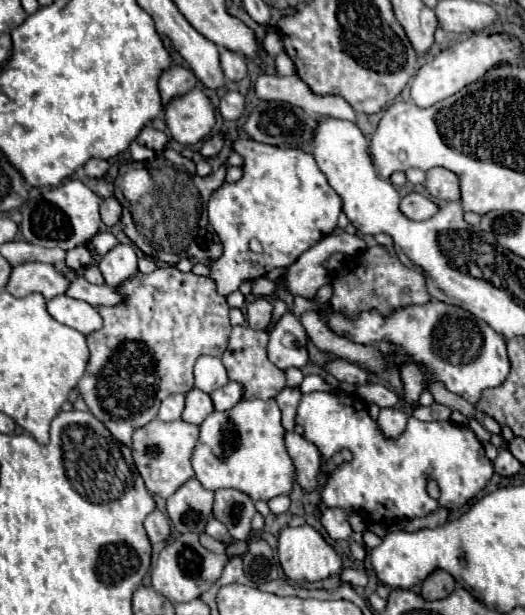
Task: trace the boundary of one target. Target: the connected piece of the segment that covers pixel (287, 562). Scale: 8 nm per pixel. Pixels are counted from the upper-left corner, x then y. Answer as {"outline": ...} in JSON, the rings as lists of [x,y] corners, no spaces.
{"outline":[[[303,524],[299,528],[283,528],[279,532],[279,562],[287,578],[293,578],[297,582],[315,582],[315,580],[325,580],[329,576],[337,576],[341,572],[341,558],[337,552],[323,540],[323,536]]]}

